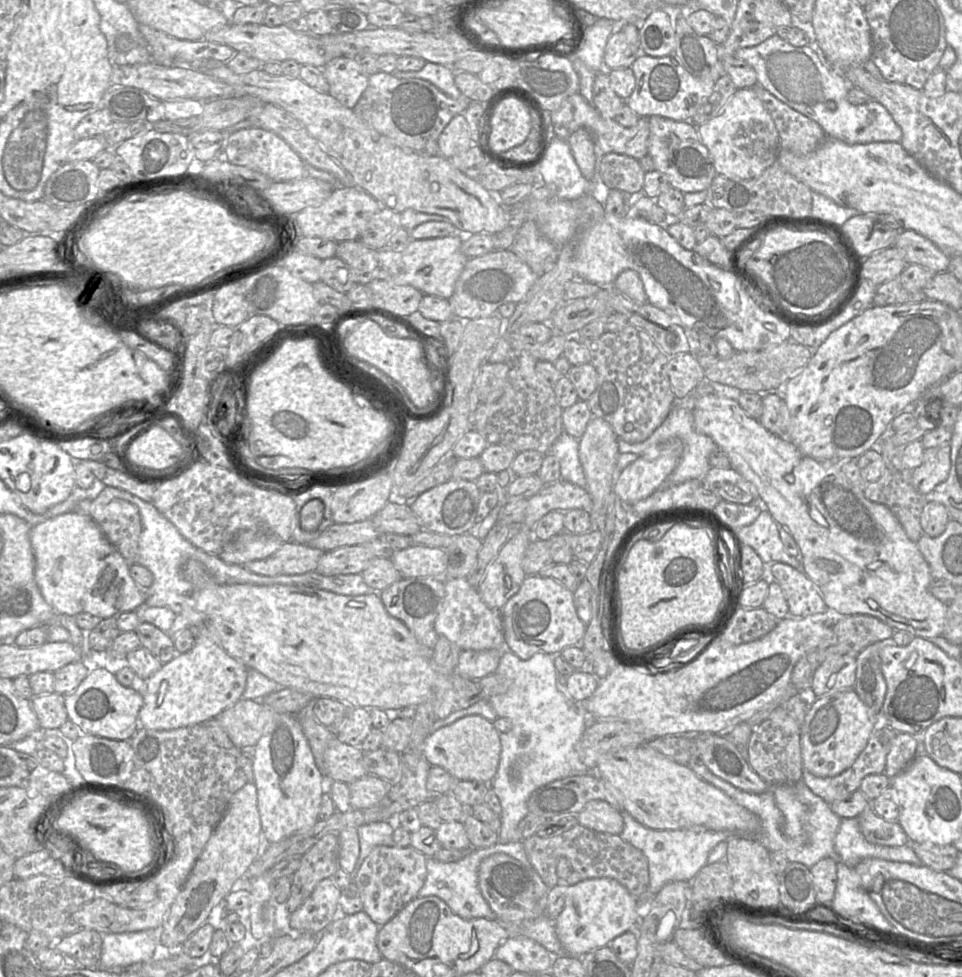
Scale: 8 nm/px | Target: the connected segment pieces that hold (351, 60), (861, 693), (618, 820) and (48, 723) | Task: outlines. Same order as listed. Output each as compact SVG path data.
M357 57L334 58L322 70L329 84L328 93L353 109L369 83L369 76L362 71Z
M874 643L856 655L856 678L853 689L875 715L880 715L887 685L881 670L880 644Z
M591 800L577 814L578 823L601 833L619 835L624 828L621 811L603 800Z
M55 691L31 699L32 708L42 730L59 729L68 720L64 701L65 696Z

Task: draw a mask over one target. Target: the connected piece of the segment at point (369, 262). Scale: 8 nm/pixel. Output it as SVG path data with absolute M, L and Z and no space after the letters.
M359 240L339 242L336 257L344 261L353 274L353 282L366 285L379 267L376 251L365 246Z

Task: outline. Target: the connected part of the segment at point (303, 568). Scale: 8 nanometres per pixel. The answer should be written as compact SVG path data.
M289 541L283 542L272 556L281 562L282 573L291 575L315 571L323 553L323 551L309 545Z

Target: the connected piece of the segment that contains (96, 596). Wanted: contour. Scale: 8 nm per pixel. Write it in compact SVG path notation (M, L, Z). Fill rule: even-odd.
M70 511L49 518L31 527L29 539L34 555L35 582L44 600L55 613L75 616L87 612L102 619L134 611L147 598L147 591L133 580L130 564L108 541L97 523L88 515Z

